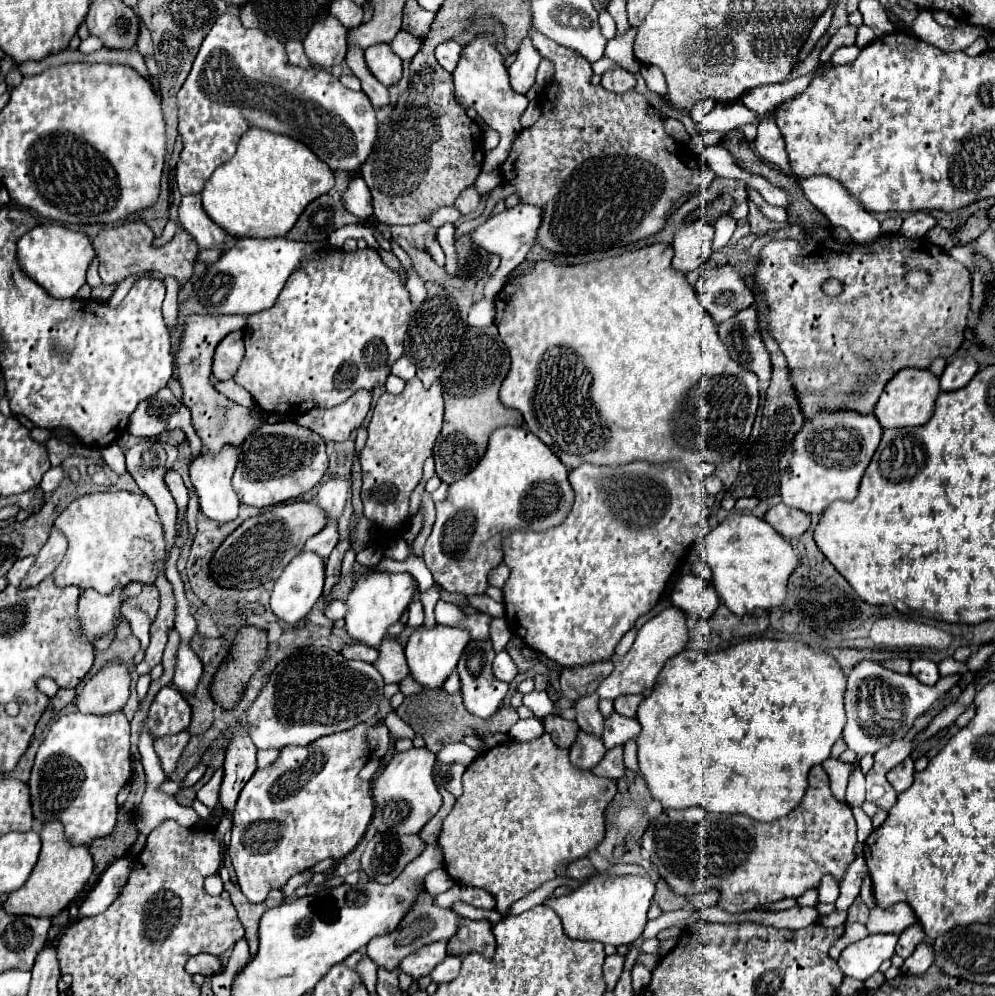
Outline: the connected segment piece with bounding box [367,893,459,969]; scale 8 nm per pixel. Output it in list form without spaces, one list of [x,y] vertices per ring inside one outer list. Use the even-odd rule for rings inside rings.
[[[425,893],[423,897],[419,897],[419,901],[415,901],[415,909],[411,909],[411,913],[407,913],[407,917],[403,917],[403,921],[399,923],[399,929],[395,929],[393,933],[389,933],[385,937],[375,937],[367,943],[367,955],[379,967],[395,969],[395,967],[399,967],[403,957],[417,951],[419,947],[433,943],[433,941],[451,939],[457,931],[457,919],[459,919],[459,915],[455,915],[451,909],[441,909],[439,905],[433,903],[433,897],[429,893]]]

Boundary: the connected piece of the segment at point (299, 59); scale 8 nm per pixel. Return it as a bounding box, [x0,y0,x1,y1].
[285,41,311,69]

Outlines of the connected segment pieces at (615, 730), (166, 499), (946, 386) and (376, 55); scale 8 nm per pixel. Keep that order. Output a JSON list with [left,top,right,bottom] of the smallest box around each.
[[603,713,641,749],[125,439,177,549],[941,357,979,391],[365,43,401,85]]

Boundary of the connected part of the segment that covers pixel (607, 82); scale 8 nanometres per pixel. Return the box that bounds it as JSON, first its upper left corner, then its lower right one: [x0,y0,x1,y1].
[601,67,635,91]

